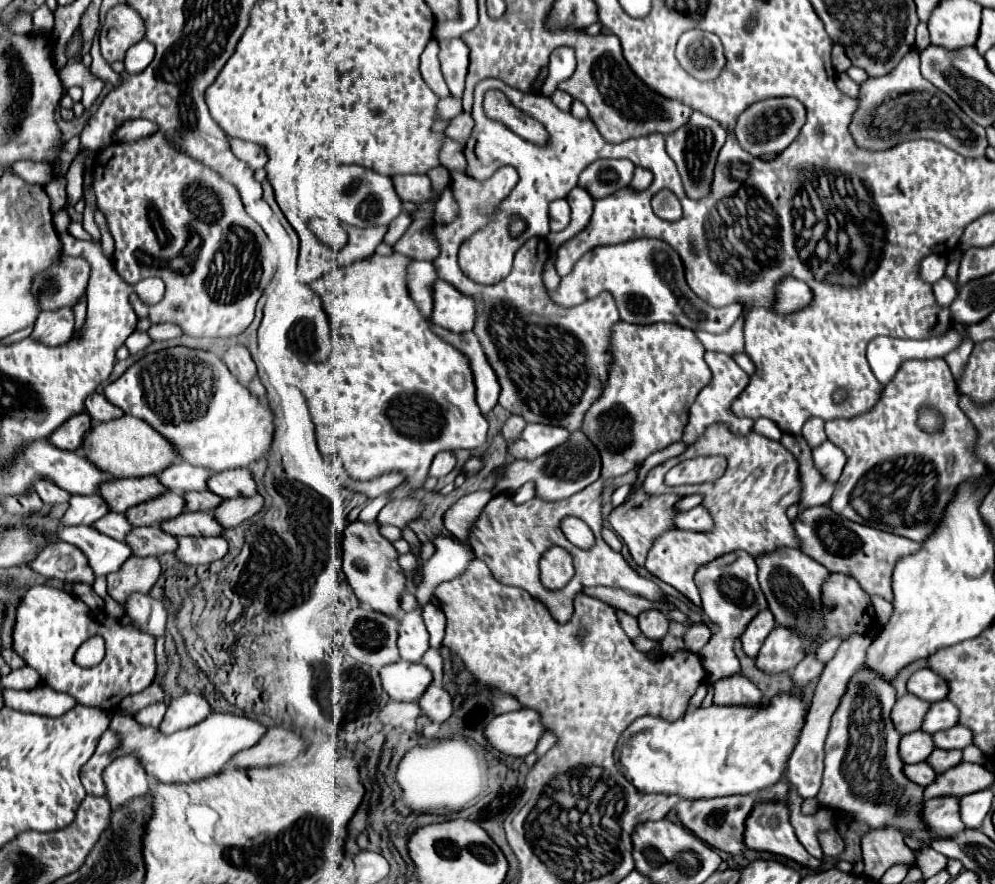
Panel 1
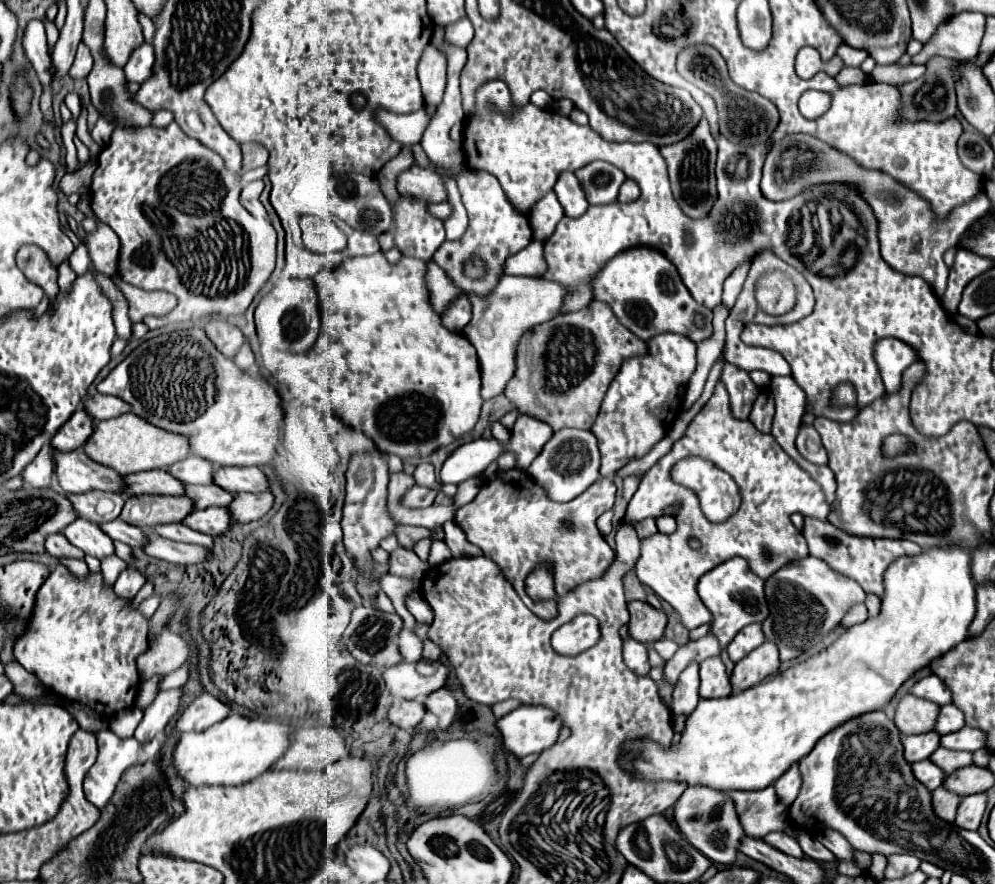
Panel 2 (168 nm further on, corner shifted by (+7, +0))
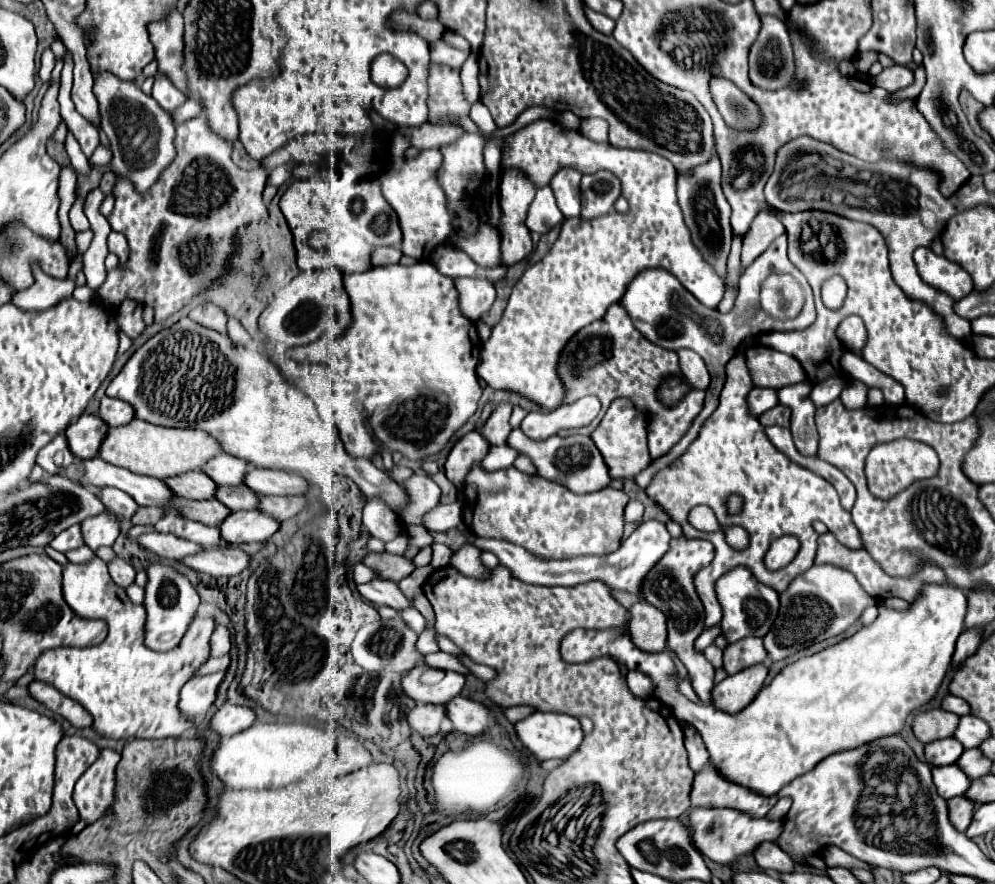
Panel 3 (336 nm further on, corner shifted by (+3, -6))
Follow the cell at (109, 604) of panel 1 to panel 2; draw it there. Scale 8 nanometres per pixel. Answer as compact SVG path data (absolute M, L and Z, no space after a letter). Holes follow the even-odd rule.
M110 555L110 557L102 559L100 563L102 563L100 569L102 569L102 575L104 575L104 581L106 583L114 583L116 577L118 577L118 571L122 571L122 569L128 567L128 563L124 559L116 557L116 555Z

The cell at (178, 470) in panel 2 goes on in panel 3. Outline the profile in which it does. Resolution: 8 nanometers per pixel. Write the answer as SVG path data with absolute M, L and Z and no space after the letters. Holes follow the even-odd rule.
M220 453L208 463L200 467L202 473L210 475L210 479L216 485L240 485L244 481L244 475L248 471L248 463L242 459L236 459L232 455Z

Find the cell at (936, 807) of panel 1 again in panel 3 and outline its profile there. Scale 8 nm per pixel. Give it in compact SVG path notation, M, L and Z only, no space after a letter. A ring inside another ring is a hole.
M954 797L948 799L948 813L950 813L950 823L958 829L958 831L966 831L970 821L972 821L972 813L974 813L974 801L962 797Z

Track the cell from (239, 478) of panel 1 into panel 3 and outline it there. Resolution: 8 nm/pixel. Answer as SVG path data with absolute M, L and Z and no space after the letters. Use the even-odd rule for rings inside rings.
M250 469L244 485L258 491L258 495L302 495L308 487L306 481L296 473L272 469Z

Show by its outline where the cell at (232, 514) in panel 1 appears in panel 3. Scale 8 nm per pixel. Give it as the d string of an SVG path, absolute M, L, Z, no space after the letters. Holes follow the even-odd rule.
M260 497L258 509L266 515L274 515L278 521L294 517L304 507L304 497Z

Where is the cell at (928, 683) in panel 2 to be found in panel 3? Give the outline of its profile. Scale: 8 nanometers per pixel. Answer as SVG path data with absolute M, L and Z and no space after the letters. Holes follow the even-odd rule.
M946 695L946 697L942 699L942 709L950 711L950 713L956 713L956 715L966 715L966 713L970 711L968 703L966 703L964 699L956 697L956 695Z

